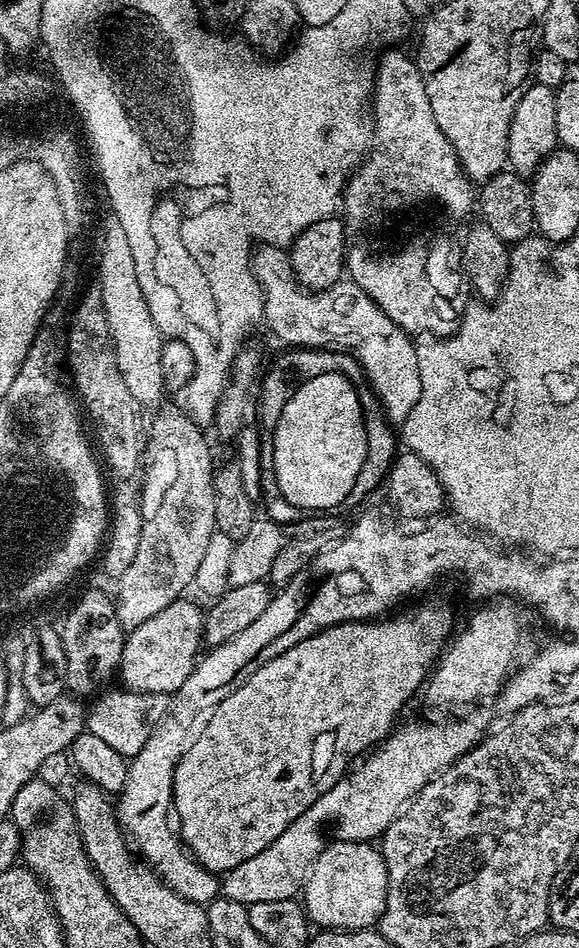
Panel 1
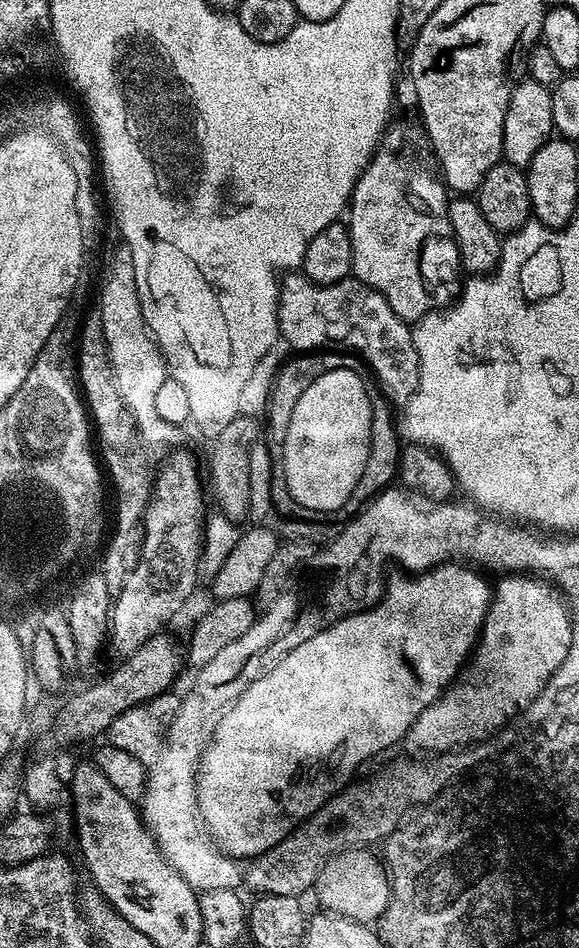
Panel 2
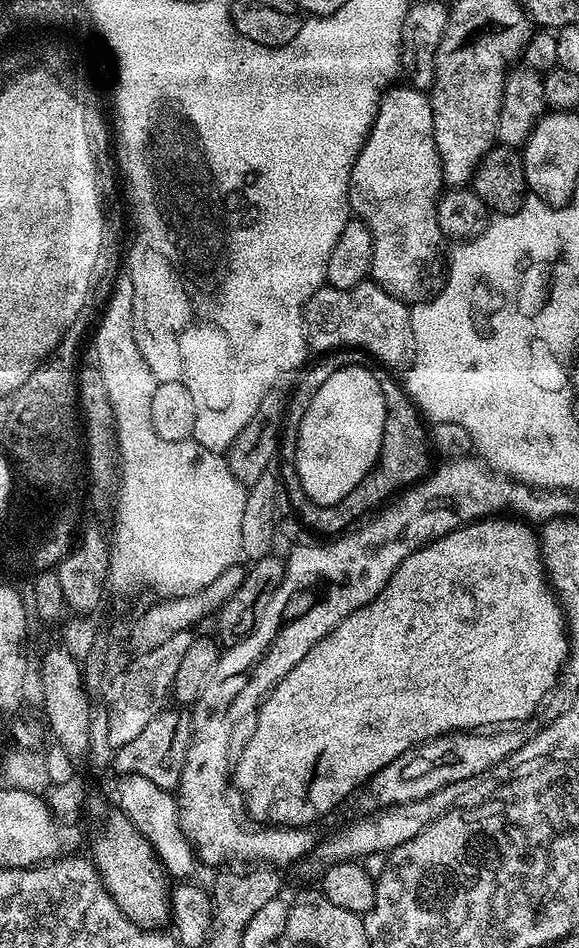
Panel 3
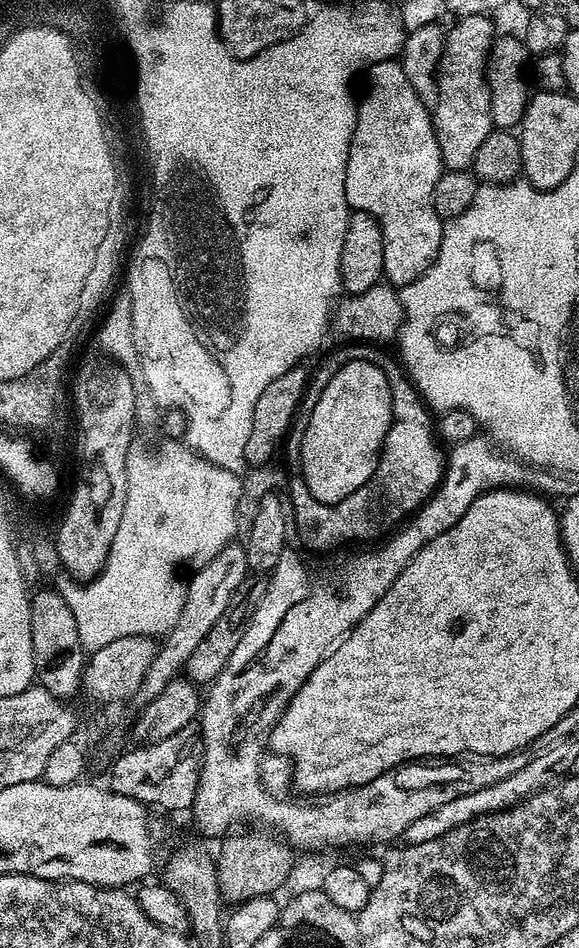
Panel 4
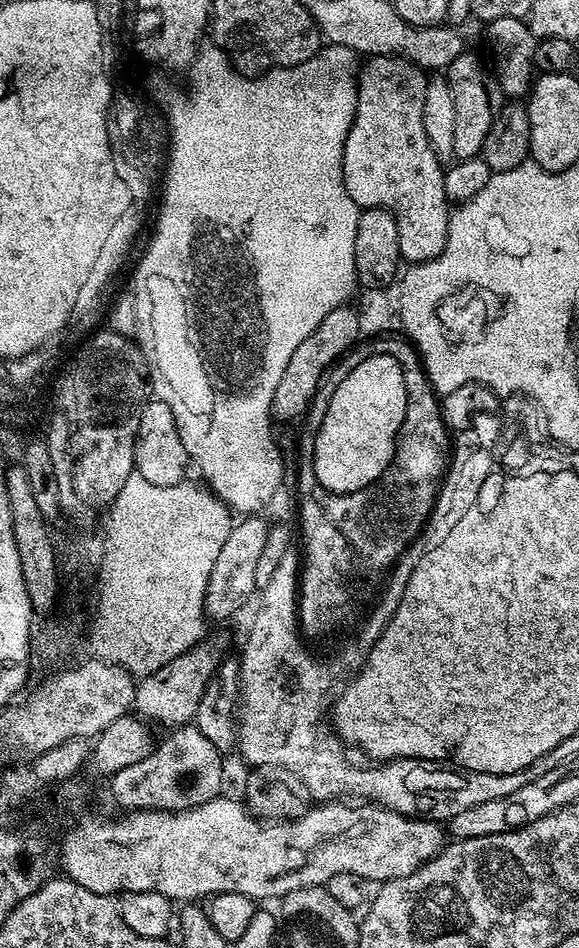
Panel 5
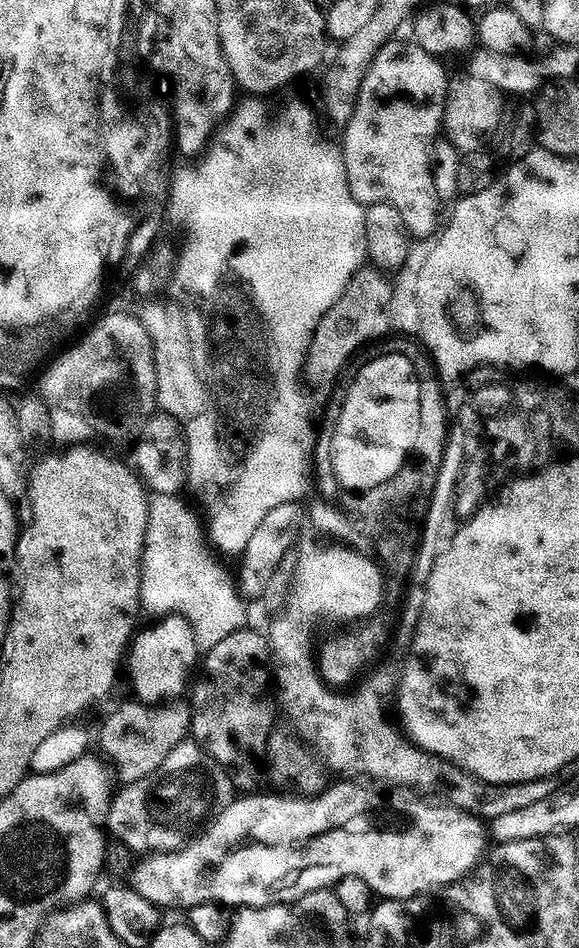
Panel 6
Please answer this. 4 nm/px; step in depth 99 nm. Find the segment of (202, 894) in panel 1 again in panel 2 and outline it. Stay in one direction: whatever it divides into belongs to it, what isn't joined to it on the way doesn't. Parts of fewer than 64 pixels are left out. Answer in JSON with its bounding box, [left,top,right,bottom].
[142,751,242,894]

